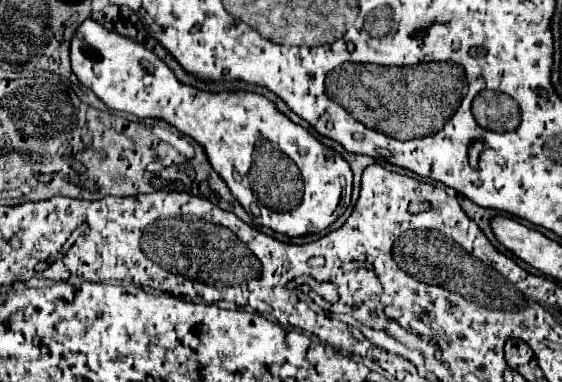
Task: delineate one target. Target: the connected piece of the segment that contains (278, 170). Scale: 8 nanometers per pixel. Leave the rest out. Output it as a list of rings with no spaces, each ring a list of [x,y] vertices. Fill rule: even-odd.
[[[95,19],[83,21],[75,31],[75,35],[71,39],[71,67],[73,67],[73,73],[77,75],[77,79],[85,87],[89,87],[109,109],[127,111],[127,113],[133,113],[141,119],[143,117],[165,119],[173,127],[177,127],[181,133],[193,137],[197,143],[201,143],[199,139],[211,139],[211,149],[205,149],[205,153],[211,159],[213,169],[229,185],[233,197],[245,209],[249,207],[247,213],[259,225],[271,227],[277,233],[285,233],[289,237],[321,233],[323,229],[327,229],[335,221],[335,211],[337,211],[343,195],[349,193],[349,189],[353,185],[353,171],[351,171],[349,163],[337,151],[333,151],[331,147],[321,143],[315,135],[311,135],[307,129],[303,129],[301,125],[293,123],[287,115],[283,115],[271,99],[267,99],[259,93],[251,93],[251,91],[213,93],[213,91],[197,89],[193,85],[185,85],[175,77],[173,69],[169,69],[151,49],[141,45],[137,39],[125,37],[117,31],[109,31],[101,23],[97,23]],[[247,151],[253,151],[253,167],[251,167]],[[249,169],[255,171],[255,183],[251,183],[247,179]],[[285,169],[291,171],[289,175],[293,175],[293,173],[295,173],[295,177],[297,177],[297,173],[303,175],[303,181],[287,179],[289,175],[285,173]],[[303,195],[311,195],[311,203],[299,203],[299,199],[303,199]]]

